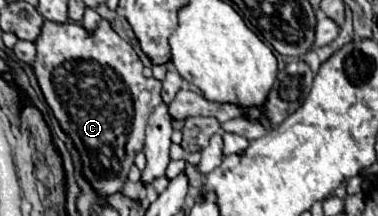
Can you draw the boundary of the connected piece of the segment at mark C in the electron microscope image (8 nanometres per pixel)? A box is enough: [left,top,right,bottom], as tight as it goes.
[34,19,162,197]

